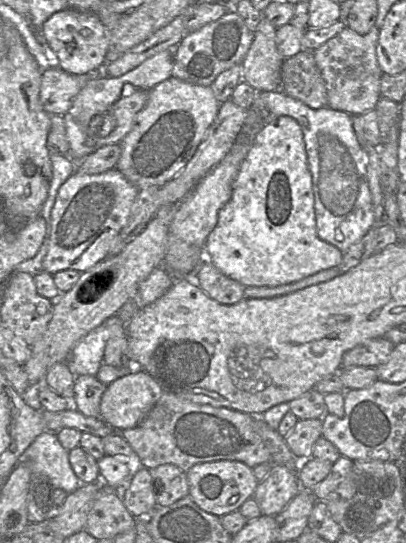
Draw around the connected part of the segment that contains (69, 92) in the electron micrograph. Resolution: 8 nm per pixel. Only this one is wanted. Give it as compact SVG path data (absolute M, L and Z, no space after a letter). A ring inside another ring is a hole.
M60 67L43 71L40 86L43 109L50 115L63 116L72 107L85 82L94 76L95 74L72 75Z

